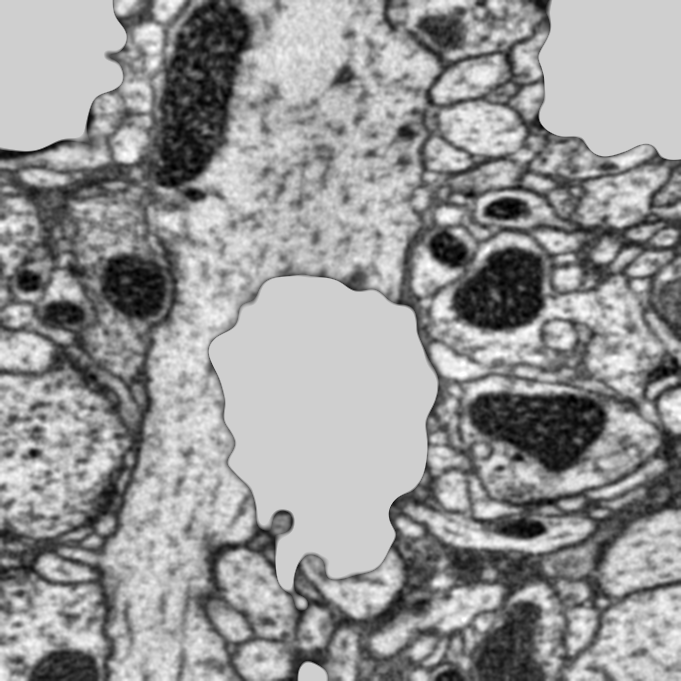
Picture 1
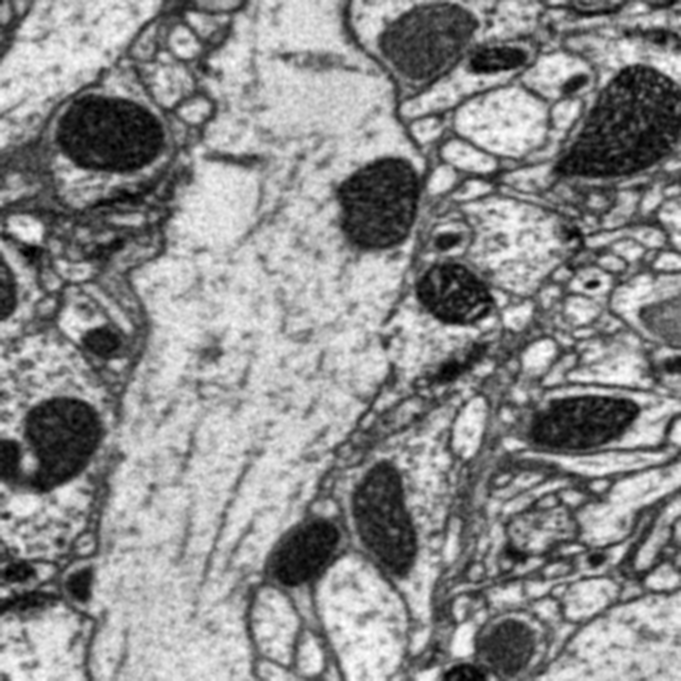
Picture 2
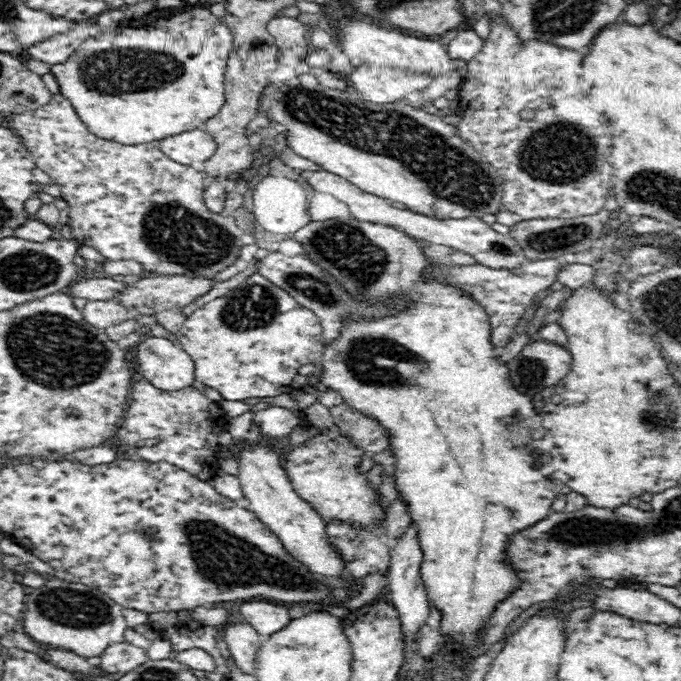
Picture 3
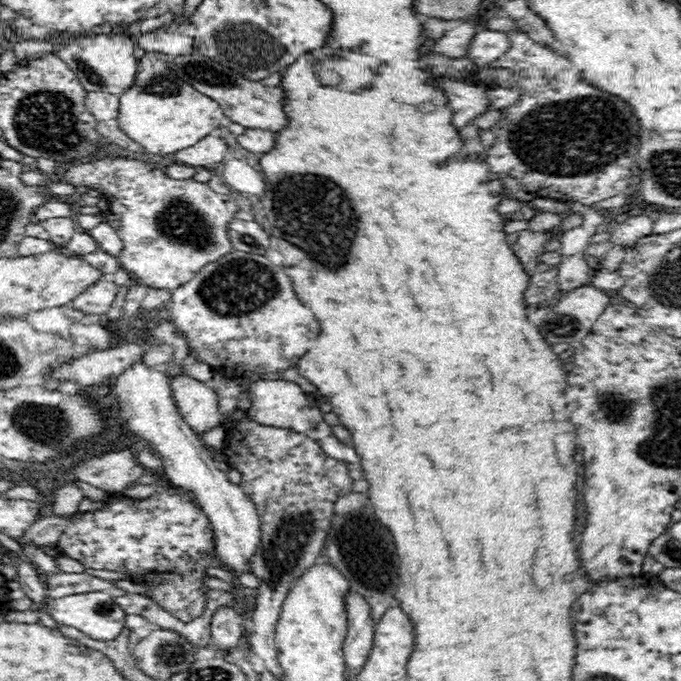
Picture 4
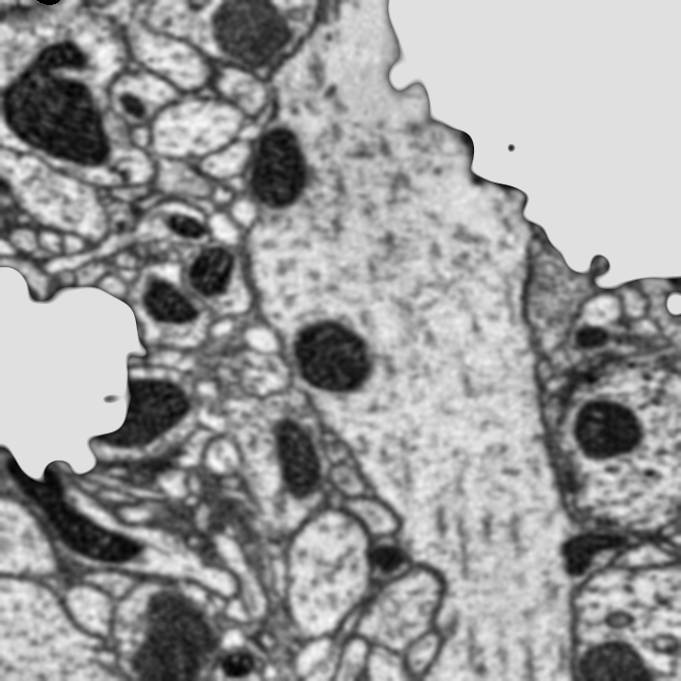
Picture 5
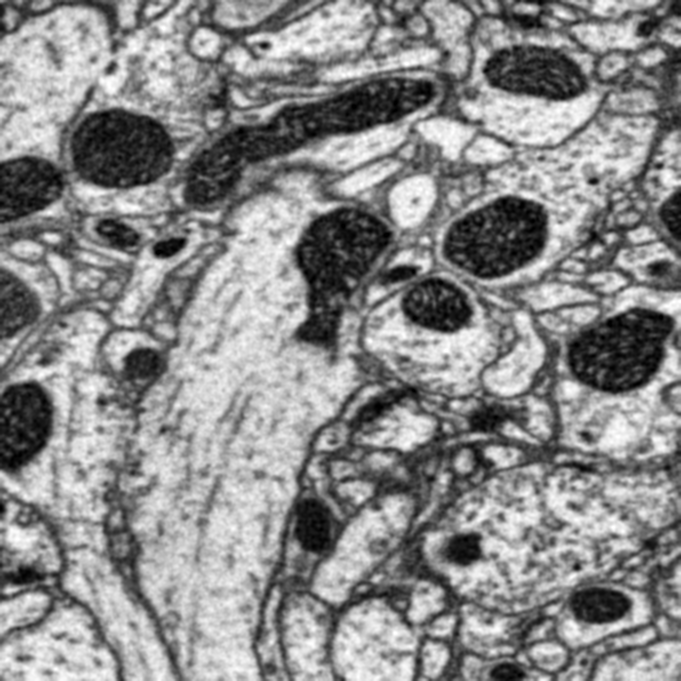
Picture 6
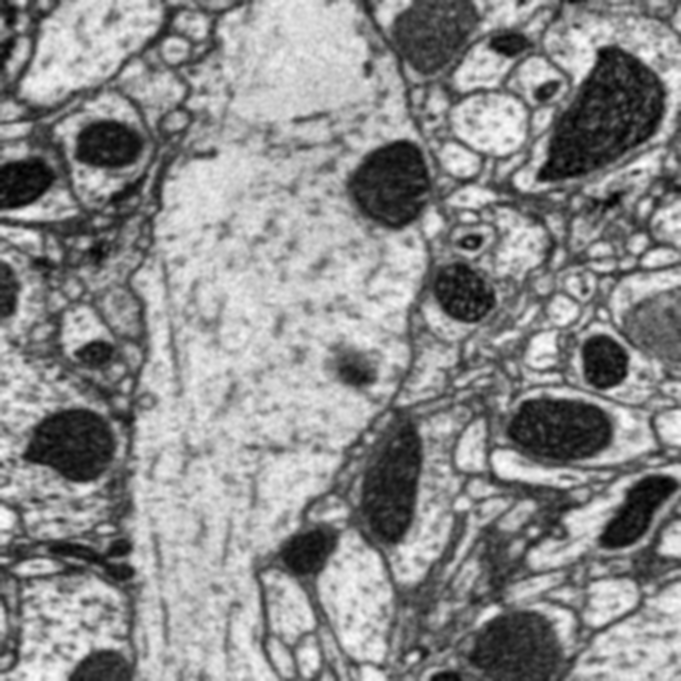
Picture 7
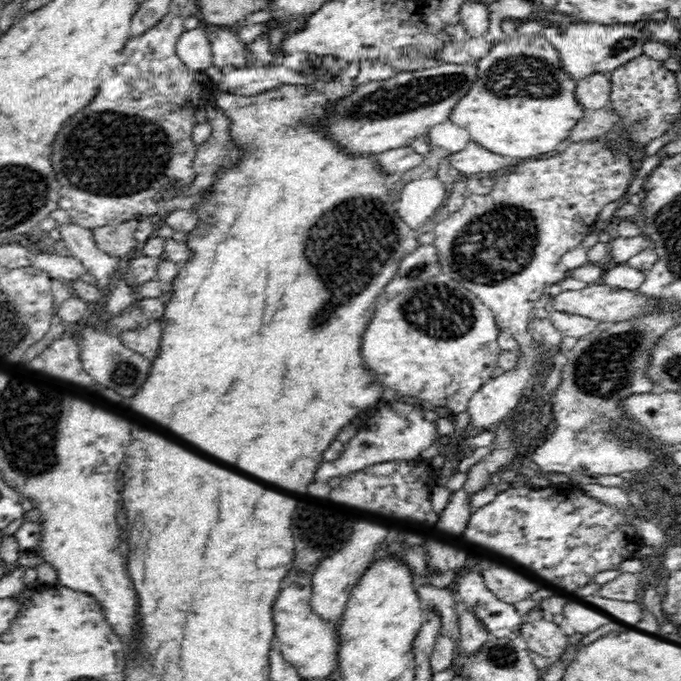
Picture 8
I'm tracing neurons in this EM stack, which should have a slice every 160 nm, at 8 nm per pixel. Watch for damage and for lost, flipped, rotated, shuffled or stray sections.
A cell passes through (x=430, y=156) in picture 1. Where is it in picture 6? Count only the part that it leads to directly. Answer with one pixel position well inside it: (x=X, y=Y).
(x=487, y=151)

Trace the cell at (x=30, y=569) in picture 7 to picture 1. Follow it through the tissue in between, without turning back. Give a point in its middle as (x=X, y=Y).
(x=57, y=570)

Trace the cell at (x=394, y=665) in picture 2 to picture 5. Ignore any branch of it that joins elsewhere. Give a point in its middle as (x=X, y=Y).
(x=329, y=566)

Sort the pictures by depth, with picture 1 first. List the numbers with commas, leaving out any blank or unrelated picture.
1, 5, 7, 2, 4, 8, 6, 3

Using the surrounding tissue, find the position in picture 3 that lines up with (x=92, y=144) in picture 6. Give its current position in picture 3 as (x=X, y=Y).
(x=588, y=144)

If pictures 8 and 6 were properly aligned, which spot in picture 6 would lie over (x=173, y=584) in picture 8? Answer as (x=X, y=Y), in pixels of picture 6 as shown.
(x=170, y=592)

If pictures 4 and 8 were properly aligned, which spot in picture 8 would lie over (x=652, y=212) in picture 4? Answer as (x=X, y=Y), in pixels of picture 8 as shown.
(x=22, y=236)

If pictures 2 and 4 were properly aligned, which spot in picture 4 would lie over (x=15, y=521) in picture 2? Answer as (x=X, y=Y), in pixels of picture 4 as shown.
(x=666, y=489)

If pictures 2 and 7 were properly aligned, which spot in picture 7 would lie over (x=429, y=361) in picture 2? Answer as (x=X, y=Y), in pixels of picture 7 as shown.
(x=446, y=362)

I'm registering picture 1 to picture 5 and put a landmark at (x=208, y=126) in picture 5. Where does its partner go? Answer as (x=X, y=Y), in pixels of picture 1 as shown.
(x=477, y=125)

